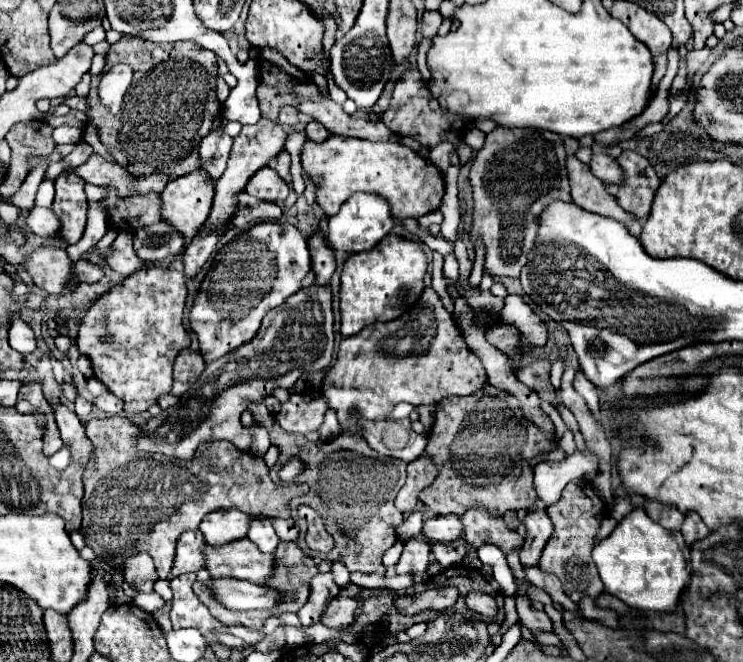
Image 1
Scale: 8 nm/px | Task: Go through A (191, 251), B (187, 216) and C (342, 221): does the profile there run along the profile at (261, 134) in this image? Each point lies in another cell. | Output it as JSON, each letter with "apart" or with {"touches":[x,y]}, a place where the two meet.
{"A":{"touches":[211,231]},"B":{"touches":[211,208]},"C":"apart"}

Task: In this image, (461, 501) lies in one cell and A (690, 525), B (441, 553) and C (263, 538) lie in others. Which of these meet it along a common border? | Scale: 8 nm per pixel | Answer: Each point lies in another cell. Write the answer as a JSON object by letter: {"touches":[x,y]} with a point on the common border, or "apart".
{"A":"apart","B":"apart","C":"apart"}

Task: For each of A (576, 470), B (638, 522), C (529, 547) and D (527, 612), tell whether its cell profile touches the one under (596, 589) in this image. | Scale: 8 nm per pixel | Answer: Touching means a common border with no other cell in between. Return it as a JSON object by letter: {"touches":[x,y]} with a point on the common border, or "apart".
{"A":{"touches":[565,487]},"B":{"touches":[597,570]},"C":{"touches":[549,537]},"D":"apart"}

